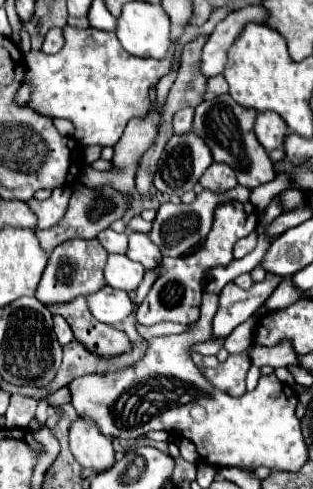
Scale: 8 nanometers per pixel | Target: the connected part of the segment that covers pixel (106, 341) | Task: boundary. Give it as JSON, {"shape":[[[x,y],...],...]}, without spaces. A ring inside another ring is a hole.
{"shape":[[[77,297],[69,303],[47,305],[53,315],[61,315],[71,325],[75,339],[81,341],[89,351],[97,355],[115,357],[131,349],[127,335],[111,325],[99,323],[87,309],[85,297]]]}

